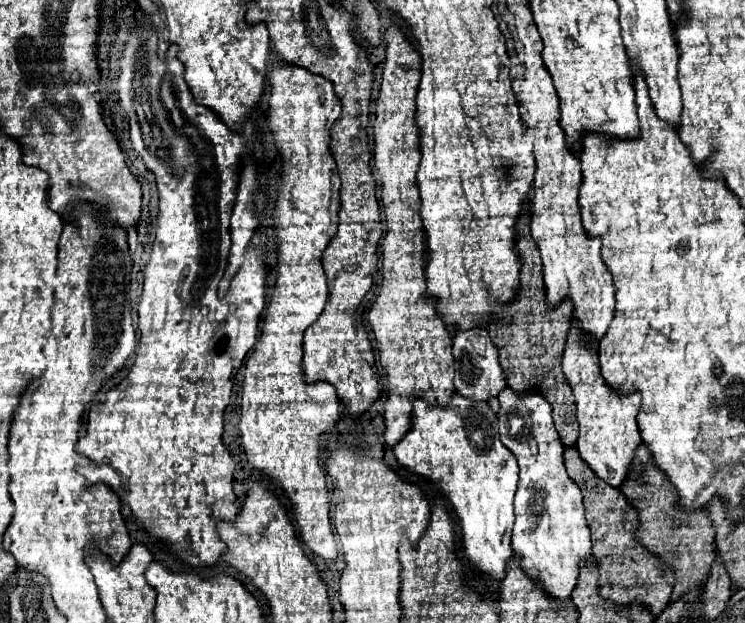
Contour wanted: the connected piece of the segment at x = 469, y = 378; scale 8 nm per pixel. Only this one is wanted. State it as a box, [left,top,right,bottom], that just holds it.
[453,329,505,401]

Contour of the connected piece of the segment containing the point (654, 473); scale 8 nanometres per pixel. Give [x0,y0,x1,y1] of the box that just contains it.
[621,445,715,601]

